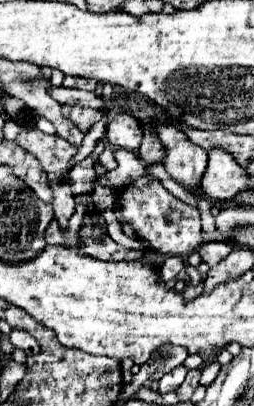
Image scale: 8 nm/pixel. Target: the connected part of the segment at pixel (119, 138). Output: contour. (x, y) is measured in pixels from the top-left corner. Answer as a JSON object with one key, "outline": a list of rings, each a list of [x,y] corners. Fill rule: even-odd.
{"outline":[[[115,114],[107,124],[107,140],[125,150],[137,150],[143,140],[143,126],[135,116]]]}

